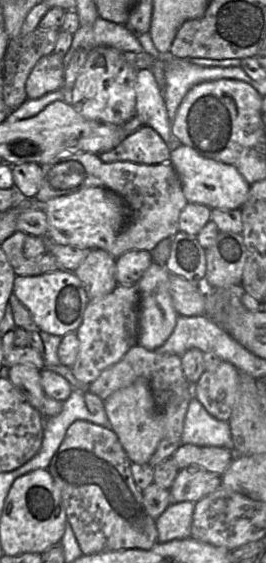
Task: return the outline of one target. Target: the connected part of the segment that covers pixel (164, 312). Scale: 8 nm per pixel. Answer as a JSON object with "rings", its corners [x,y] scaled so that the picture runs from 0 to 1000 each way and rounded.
{"rings":[[[571,465],[511,504],[526,528],[519,613],[560,623],[590,622],[624,607],[647,593],[673,561],[650,545],[635,494],[639,483],[620,471]]]}

